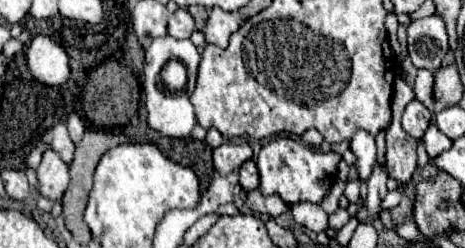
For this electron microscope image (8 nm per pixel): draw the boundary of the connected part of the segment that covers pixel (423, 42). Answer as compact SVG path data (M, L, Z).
M426 16L408 26L408 56L416 68L440 68L448 48L446 24L440 16Z

